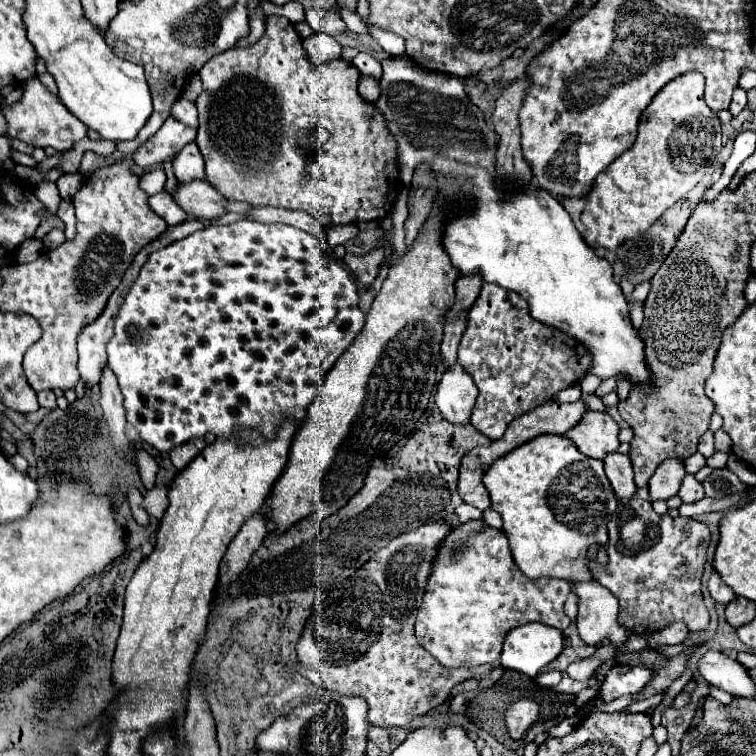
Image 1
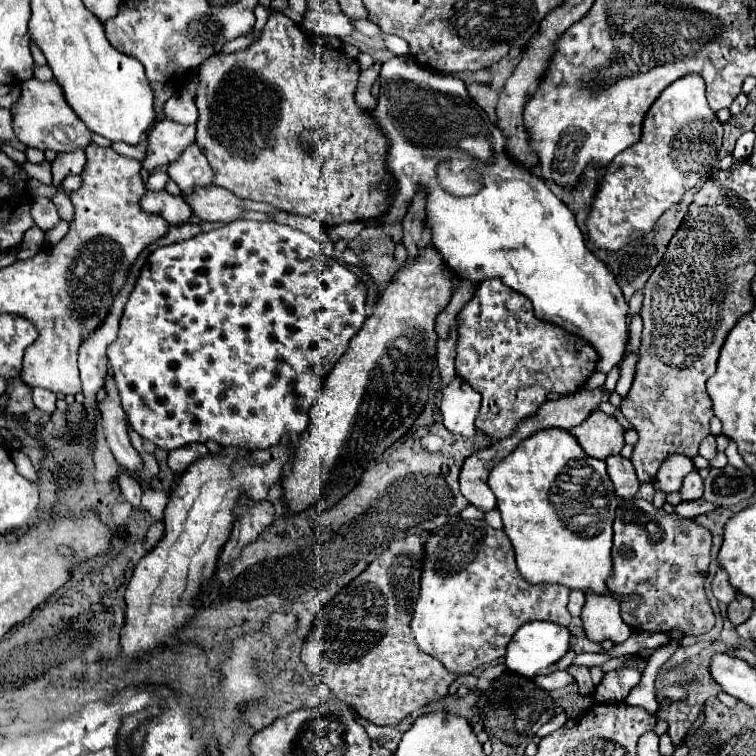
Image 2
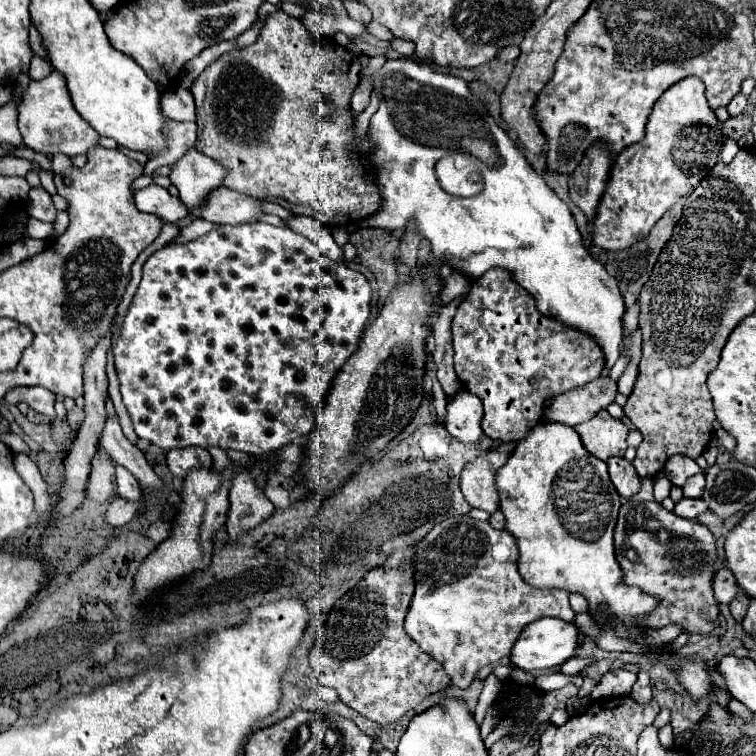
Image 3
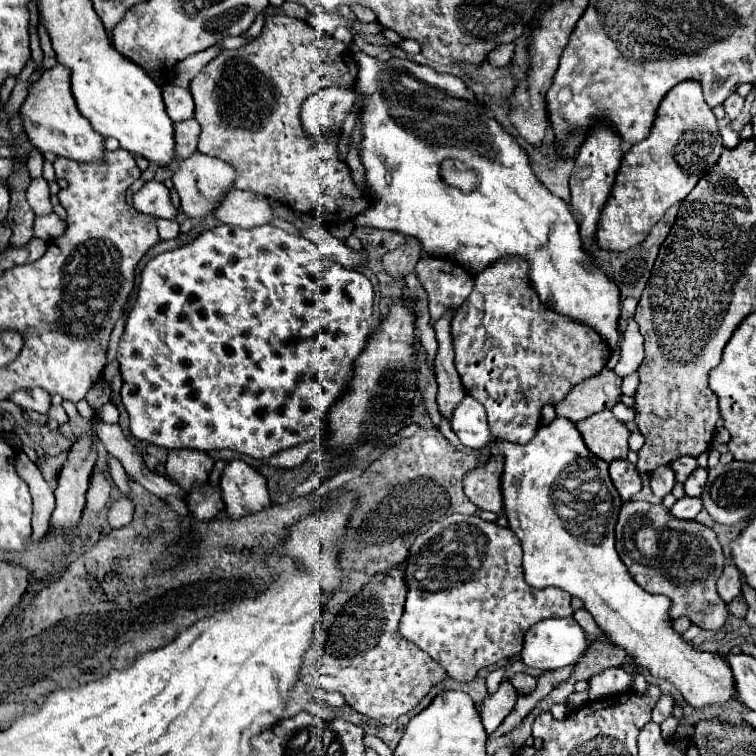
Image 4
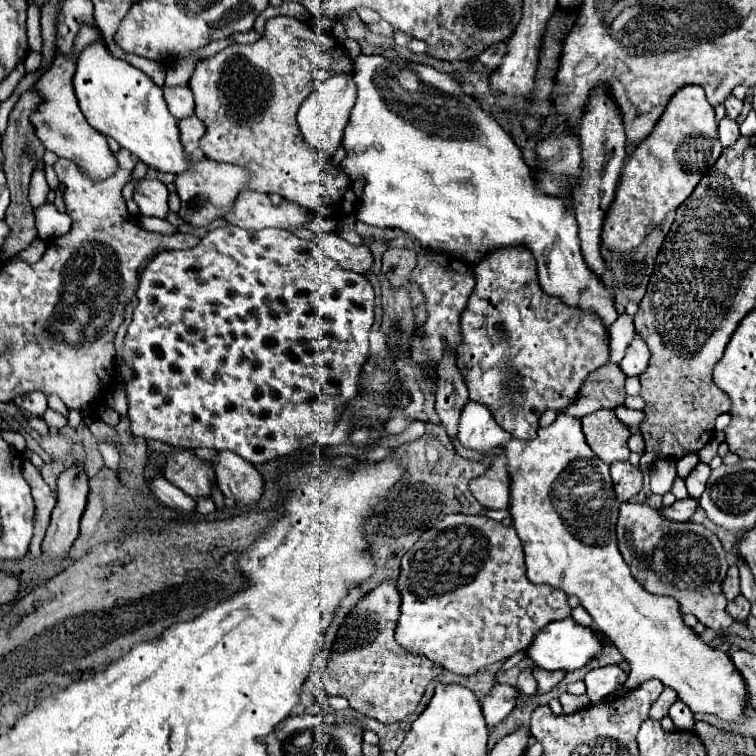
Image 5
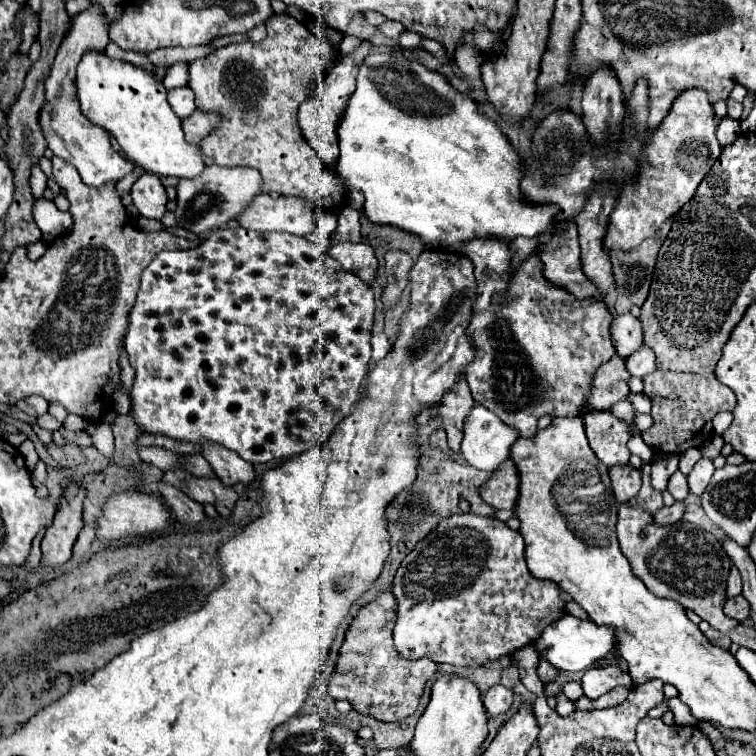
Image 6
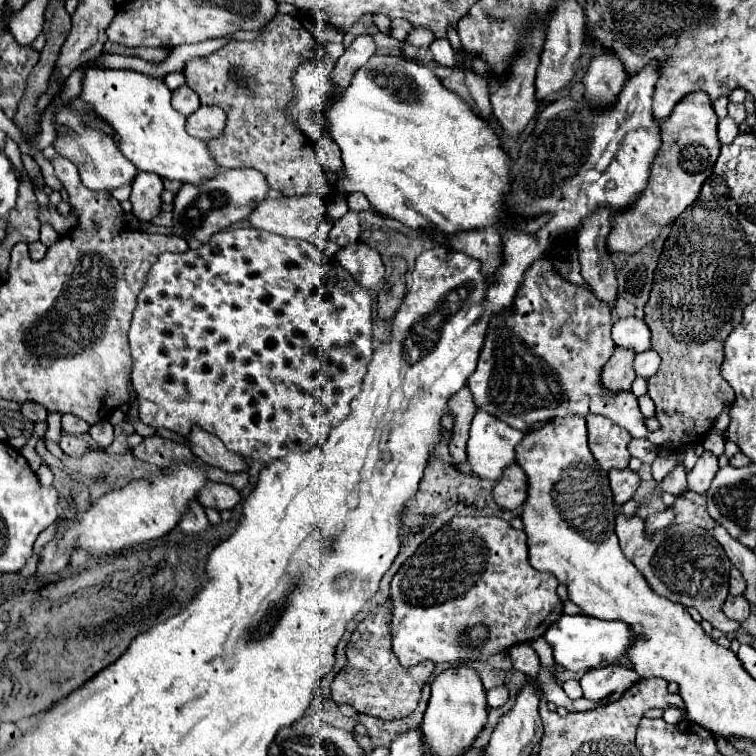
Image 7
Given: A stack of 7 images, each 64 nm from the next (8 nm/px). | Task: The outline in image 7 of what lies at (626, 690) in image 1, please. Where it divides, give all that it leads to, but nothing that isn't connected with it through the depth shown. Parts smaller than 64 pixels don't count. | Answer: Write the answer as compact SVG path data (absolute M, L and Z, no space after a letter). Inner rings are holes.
M608 664L602 668L592 668L588 670L582 678L582 690L584 690L584 698L588 700L602 700L612 692L624 692L628 690L632 684L638 682L638 674L620 666L620 664Z

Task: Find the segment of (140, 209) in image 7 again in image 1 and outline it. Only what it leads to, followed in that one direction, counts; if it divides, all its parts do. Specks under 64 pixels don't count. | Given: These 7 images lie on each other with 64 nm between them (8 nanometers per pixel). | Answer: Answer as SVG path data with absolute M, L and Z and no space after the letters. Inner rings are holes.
M158 192L158 194L150 196L150 198L148 198L148 206L150 206L158 216L162 216L170 226L176 226L176 224L188 220L188 214L176 204L176 200L174 200L168 192Z

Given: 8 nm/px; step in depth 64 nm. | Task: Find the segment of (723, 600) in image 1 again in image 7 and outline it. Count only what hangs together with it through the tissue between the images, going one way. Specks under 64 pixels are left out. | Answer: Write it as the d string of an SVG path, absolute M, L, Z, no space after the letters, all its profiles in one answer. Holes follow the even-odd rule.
M732 568L732 572L730 572L730 594L742 596L744 590L746 590L746 580L744 580L742 572L738 572L738 568Z

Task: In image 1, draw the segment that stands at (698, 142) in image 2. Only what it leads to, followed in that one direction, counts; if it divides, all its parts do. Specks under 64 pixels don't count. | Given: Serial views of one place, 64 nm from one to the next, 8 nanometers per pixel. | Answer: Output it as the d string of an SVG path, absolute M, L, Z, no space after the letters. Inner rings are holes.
M686 72L666 84L640 118L634 146L596 176L592 190L586 194L588 204L582 212L586 244L616 250L622 242L646 232L664 210L682 200L700 182L720 148L720 120L704 102L704 76Z

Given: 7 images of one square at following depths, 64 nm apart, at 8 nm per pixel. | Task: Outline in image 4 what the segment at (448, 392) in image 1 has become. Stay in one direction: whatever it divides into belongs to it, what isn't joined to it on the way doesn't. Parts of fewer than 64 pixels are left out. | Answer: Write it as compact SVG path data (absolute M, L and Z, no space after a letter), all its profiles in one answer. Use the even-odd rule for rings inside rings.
M466 396L460 402L460 406L456 408L456 412L452 416L450 426L456 432L456 436L460 438L460 442L470 448L484 448L496 440L496 436L490 432L490 424L488 424L484 406L476 400L472 400L470 396Z

